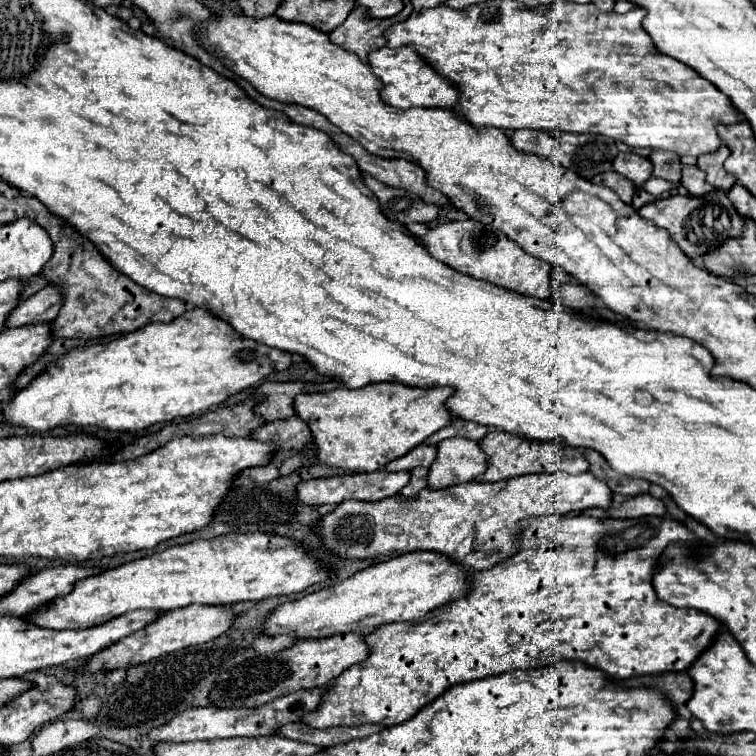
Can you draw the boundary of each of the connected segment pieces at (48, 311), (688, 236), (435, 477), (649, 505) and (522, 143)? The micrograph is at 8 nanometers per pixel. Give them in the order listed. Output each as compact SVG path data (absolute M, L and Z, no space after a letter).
M45 286L37 294L19 302L5 322L7 328L21 328L27 324L51 324L61 308L61 294L53 286Z
M715 190L709 194L709 198L695 198L695 196L671 196L665 200L655 200L651 204L645 204L639 208L639 214L645 220L651 220L655 226L665 228L671 238L679 244L679 248L685 252L687 258L697 258L707 254L709 250L715 250L721 246L721 242L727 242L729 238L739 238L741 230L745 228L745 218L737 214L729 198L723 190Z
M449 438L437 444L437 458L429 468L429 488L443 490L473 480L487 470L479 444L467 438Z
M641 494L641 496L629 498L617 510L619 510L619 516L623 516L623 518L641 518L641 516L649 516L649 514L663 516L665 514L663 502L653 498L651 494Z
M515 130L509 142L515 150L535 154L541 158L547 158L547 154L557 146L557 140L549 132L537 132L537 130Z

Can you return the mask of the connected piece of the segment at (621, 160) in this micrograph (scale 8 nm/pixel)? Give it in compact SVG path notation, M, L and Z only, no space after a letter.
M619 152L617 158L613 160L613 170L619 172L621 176L625 176L627 180L631 180L635 184L635 188L643 188L643 184L651 176L653 166L651 166L649 158L643 158L633 152Z

